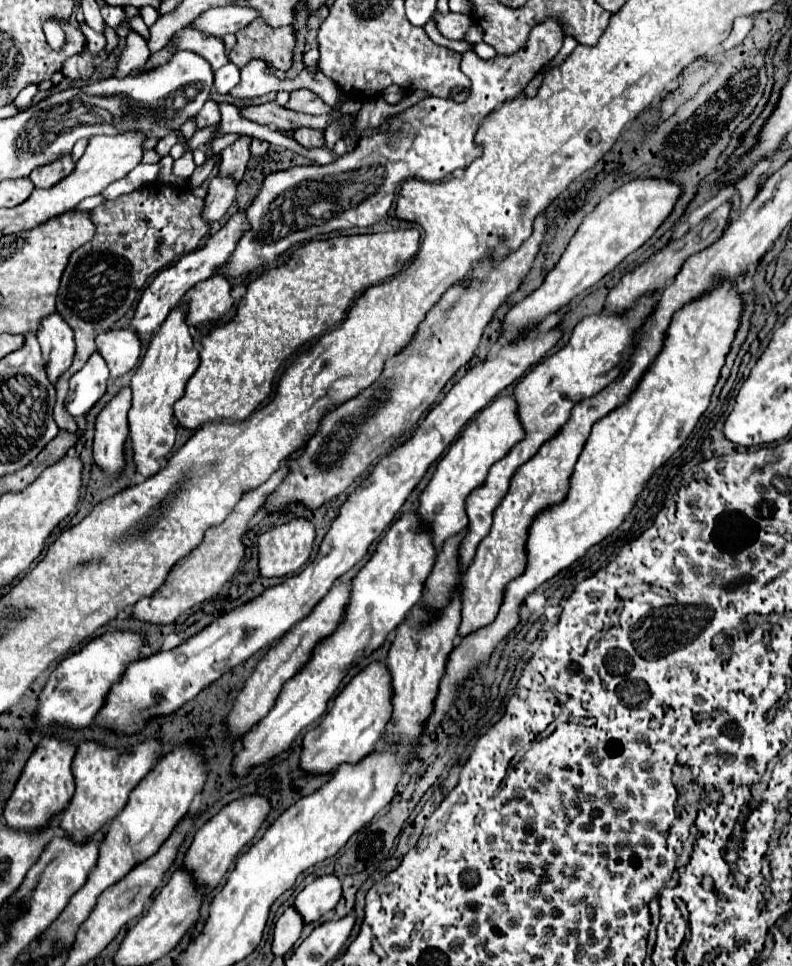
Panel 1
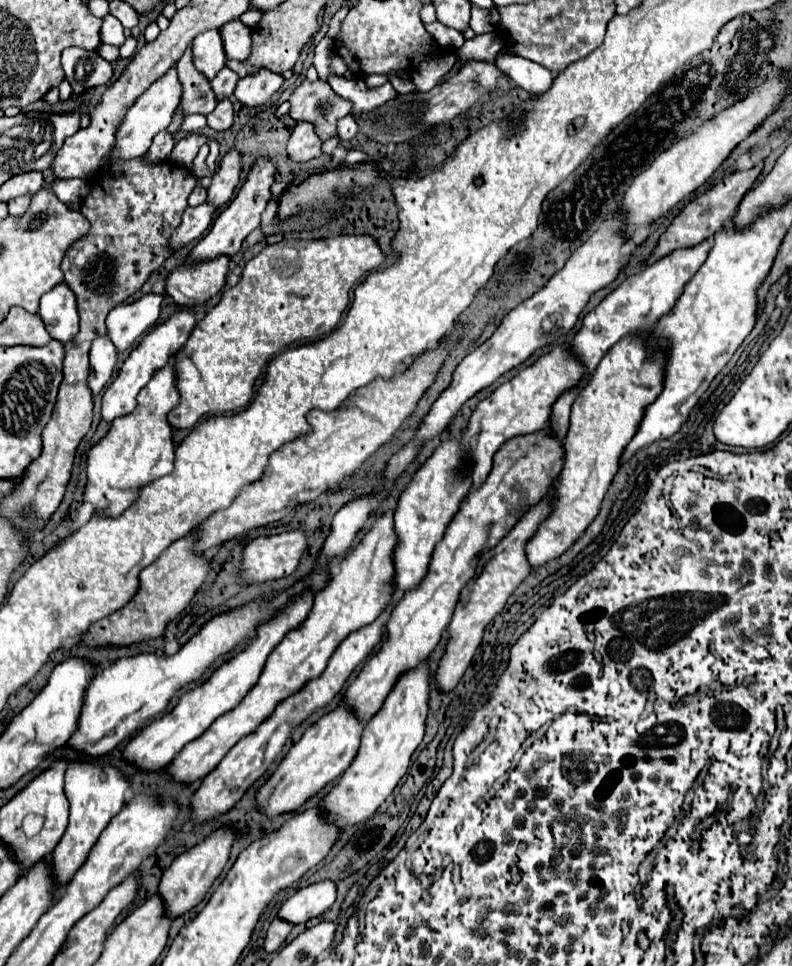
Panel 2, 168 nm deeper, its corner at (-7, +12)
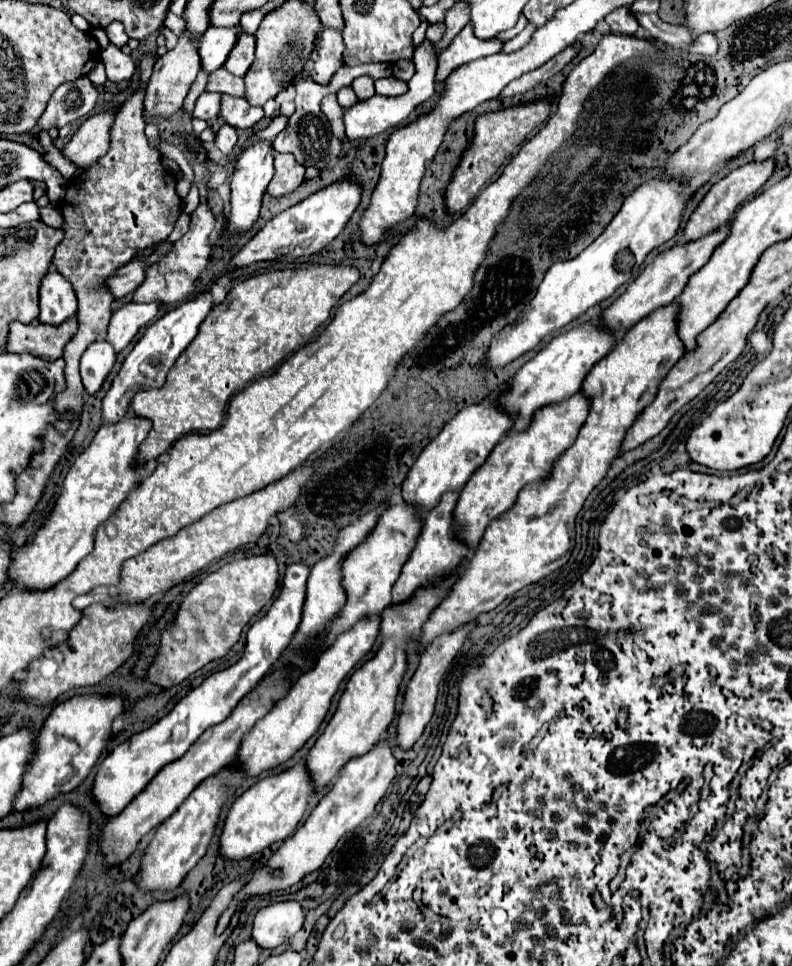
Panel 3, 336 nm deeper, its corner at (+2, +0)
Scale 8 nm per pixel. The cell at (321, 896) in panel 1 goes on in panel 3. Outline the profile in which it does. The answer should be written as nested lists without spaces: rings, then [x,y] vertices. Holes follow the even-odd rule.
[[[296,900],[276,902],[262,908],[254,918],[252,938],[262,948],[276,948],[290,940],[304,924],[304,908]]]

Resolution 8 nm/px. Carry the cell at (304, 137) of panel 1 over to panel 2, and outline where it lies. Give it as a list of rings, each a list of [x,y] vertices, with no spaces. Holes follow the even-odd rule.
[[[297,122],[287,144],[287,154],[293,162],[307,162],[321,156],[321,140],[317,138],[313,124]]]

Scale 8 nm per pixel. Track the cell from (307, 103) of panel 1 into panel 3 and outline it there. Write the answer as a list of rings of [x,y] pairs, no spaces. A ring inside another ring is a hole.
[[[314,80],[300,82],[296,88],[298,88],[296,112],[288,118],[288,126],[276,136],[274,148],[278,152],[294,154],[296,160],[300,160],[300,164],[304,164],[304,166],[316,166],[316,168],[322,170],[322,168],[326,168],[326,164],[332,158],[336,158],[340,154],[340,148],[342,148],[342,144],[336,140],[336,136],[332,136],[330,122],[328,122],[326,114],[320,108],[320,102],[328,94],[328,88],[314,82]]]

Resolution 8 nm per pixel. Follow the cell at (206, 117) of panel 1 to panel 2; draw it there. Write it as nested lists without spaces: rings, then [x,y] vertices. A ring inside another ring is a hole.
[[[229,100],[217,102],[217,108],[207,116],[207,124],[217,132],[229,130],[233,126],[233,104]]]

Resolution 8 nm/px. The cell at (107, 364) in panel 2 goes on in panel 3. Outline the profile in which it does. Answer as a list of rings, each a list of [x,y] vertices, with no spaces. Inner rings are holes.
[[[92,342],[80,360],[80,374],[88,394],[94,394],[112,370],[116,352],[108,342]]]

